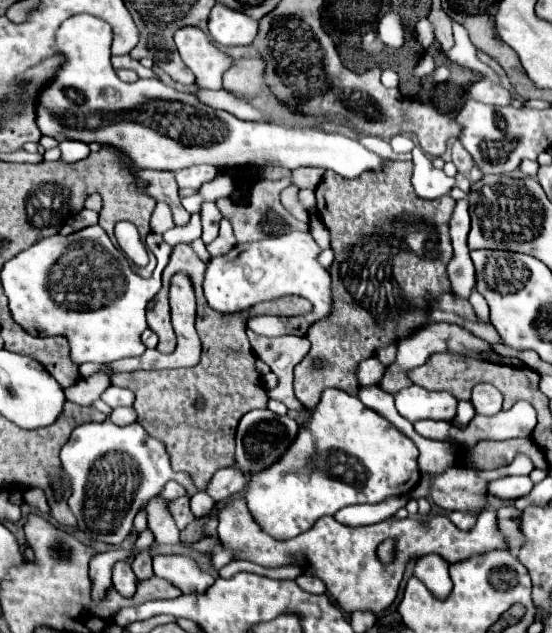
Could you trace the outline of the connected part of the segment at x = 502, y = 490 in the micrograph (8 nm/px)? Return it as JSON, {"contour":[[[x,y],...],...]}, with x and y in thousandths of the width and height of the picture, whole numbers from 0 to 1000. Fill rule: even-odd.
{"contour":[[[909,754],[902,760],[886,761],[884,777],[909,791],[931,791],[960,779],[964,769],[967,763],[960,760],[960,754]]]}

